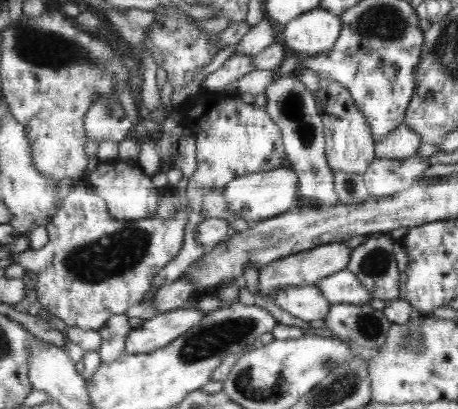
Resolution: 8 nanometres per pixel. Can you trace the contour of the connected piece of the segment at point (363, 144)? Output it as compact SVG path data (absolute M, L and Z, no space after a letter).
M321 79L319 89L314 94L318 114L323 120L326 156L331 171L364 174L376 158L375 140L372 136L367 118L361 114L349 90L331 79Z

